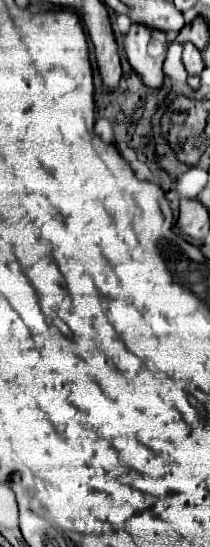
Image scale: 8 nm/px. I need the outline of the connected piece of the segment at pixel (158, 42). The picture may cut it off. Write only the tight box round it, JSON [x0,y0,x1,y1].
[124,24,168,90]

